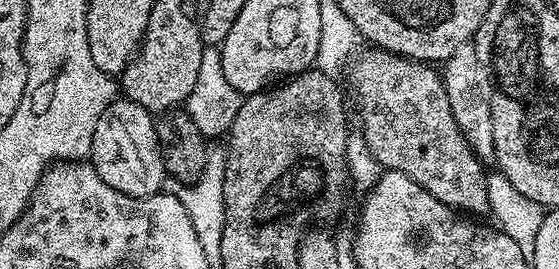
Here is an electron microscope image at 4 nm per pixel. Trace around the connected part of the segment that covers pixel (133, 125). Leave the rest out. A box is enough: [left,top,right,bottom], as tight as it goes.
[89,98,165,197]

